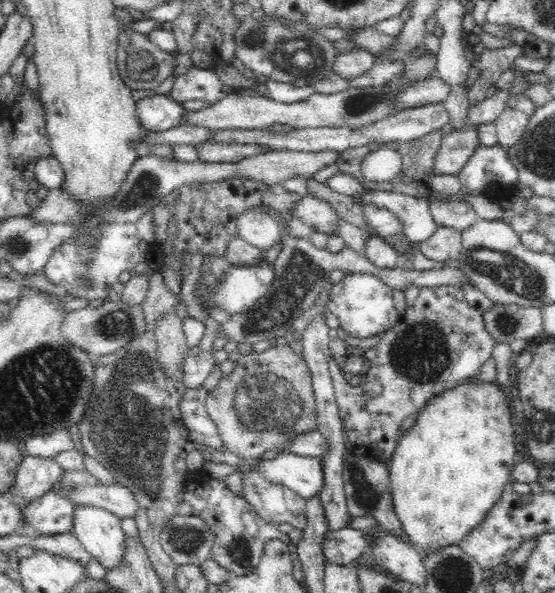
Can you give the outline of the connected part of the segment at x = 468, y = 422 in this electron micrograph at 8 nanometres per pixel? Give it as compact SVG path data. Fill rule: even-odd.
M474 378L469 379L467 383L459 385L455 389L449 389L441 395L434 396L426 405L418 412L417 421L411 429L409 428L397 443L397 447L393 452L388 463L389 475L390 475L390 491L393 497L393 510L397 520L401 523L401 528L405 532L408 543L422 556L433 554L434 552L443 550L450 546L459 546L474 529L479 528L488 517L488 514L492 511L493 505L497 504L497 501L504 495L505 490L508 489L509 484L512 481L511 469L513 469L517 456L515 454L515 444L513 444L513 431L511 426L511 413L509 412L509 395L503 395L501 390L497 388L497 384L476 384Z

